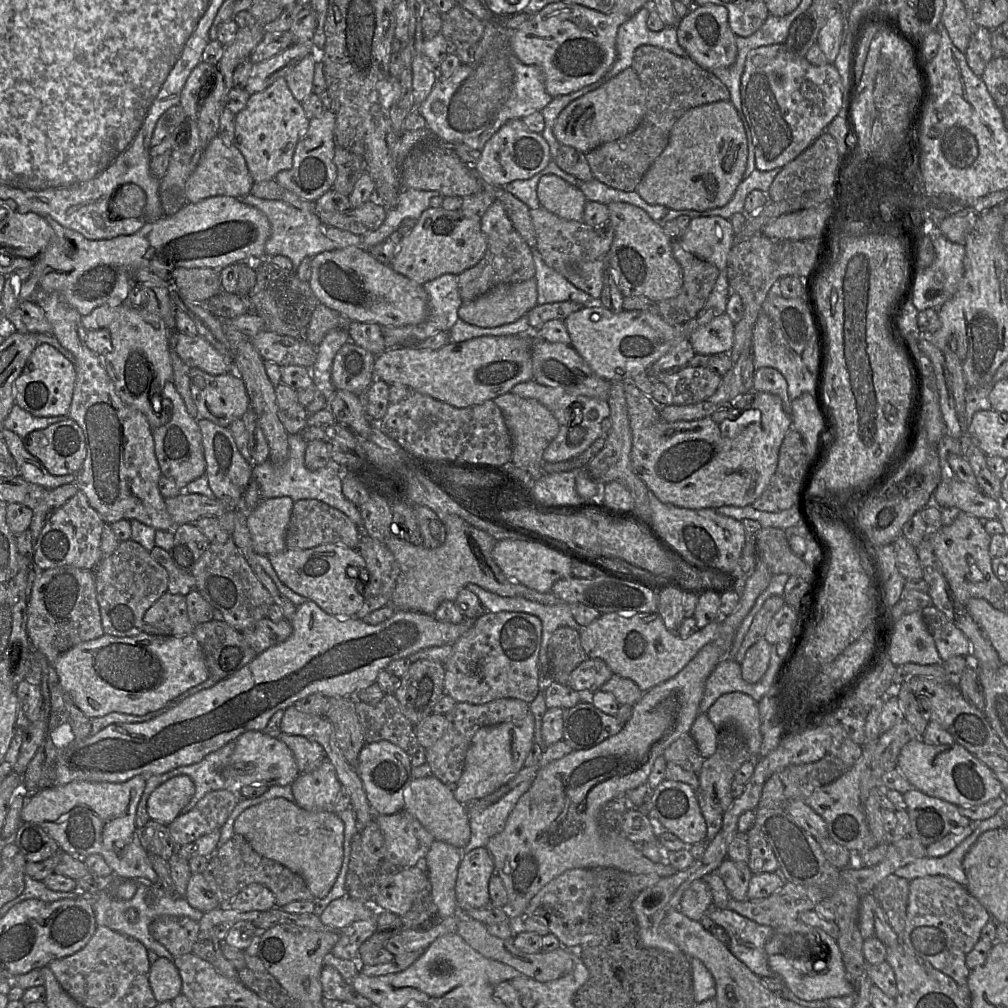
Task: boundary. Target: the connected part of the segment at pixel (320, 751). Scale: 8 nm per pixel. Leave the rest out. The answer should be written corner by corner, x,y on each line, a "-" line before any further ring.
279,733
277,736
291,750
299,773
310,772
327,758
324,748
316,741
301,735

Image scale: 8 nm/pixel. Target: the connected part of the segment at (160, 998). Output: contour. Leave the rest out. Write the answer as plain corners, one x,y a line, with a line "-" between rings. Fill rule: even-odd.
159,957
150,965
149,984
158,1003
172,1001
182,991
179,971
167,958

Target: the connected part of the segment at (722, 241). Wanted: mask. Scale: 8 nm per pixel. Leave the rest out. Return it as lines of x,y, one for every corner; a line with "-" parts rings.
695,217
690,219
687,230
678,241
684,250
721,271
727,268
727,258
736,235
730,221
723,217

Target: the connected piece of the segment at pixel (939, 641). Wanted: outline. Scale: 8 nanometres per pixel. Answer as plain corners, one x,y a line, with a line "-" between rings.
936,607
921,610
923,619
932,634
942,662
954,656
971,659
971,644
964,633

